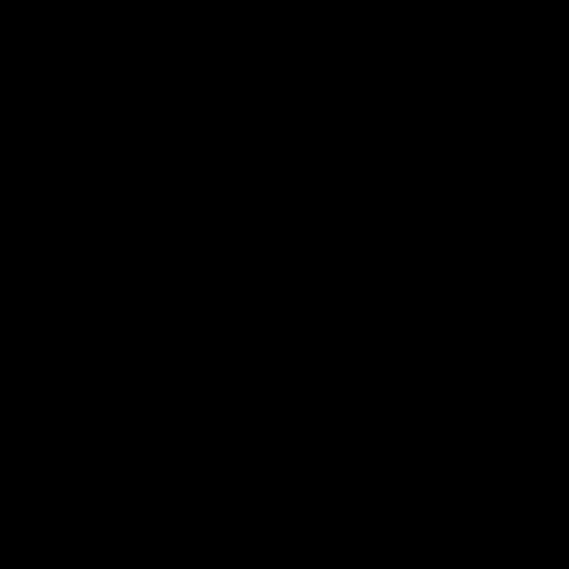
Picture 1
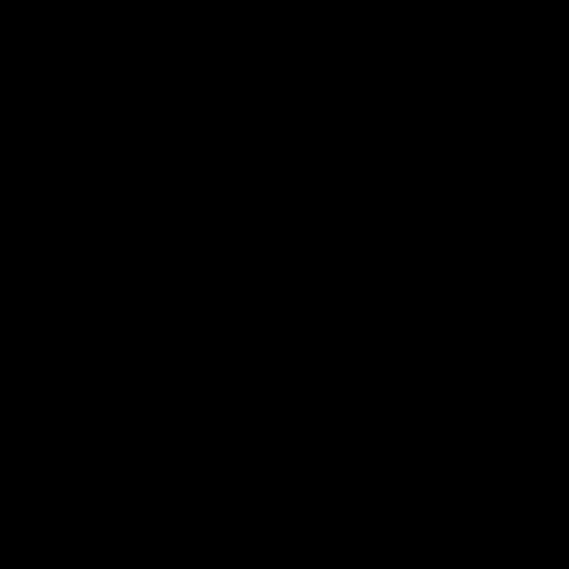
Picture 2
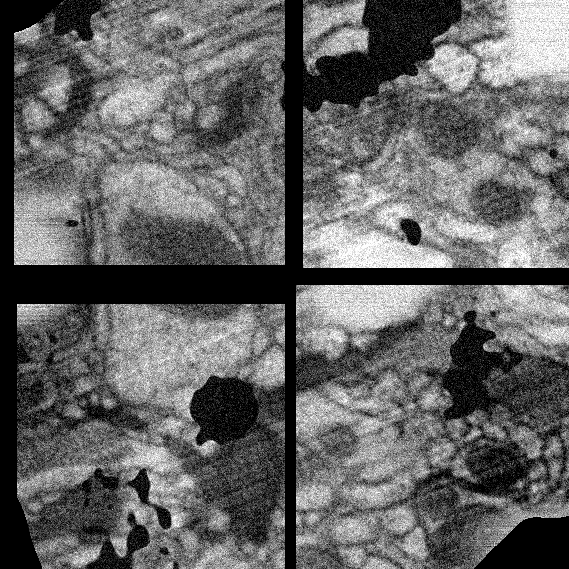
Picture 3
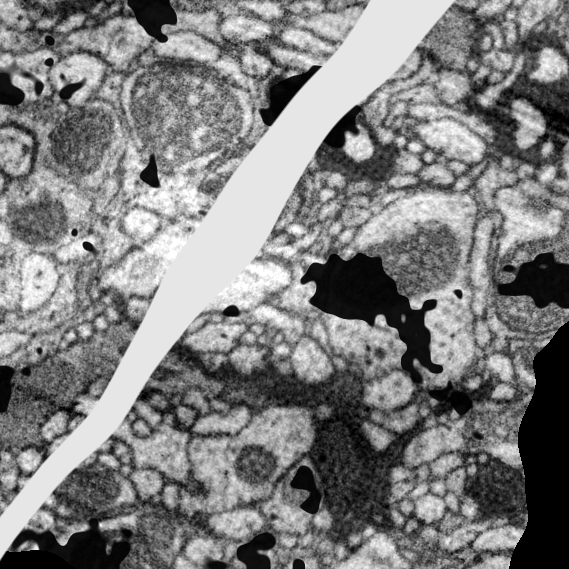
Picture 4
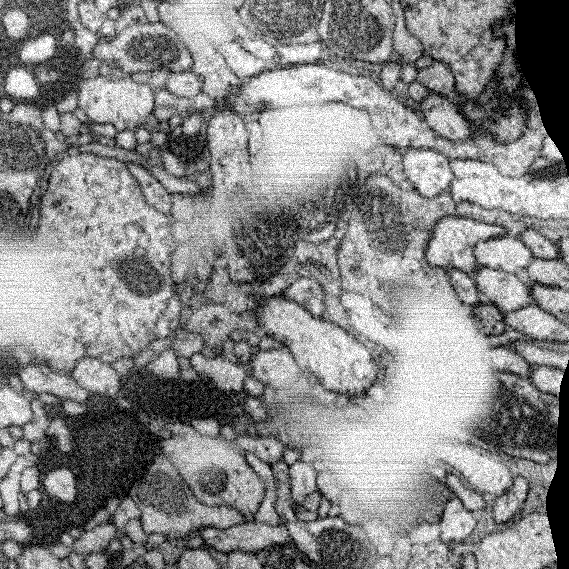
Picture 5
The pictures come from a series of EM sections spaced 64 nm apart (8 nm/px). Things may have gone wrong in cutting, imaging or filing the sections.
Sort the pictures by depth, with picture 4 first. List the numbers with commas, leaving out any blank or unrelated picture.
4, 3, 5

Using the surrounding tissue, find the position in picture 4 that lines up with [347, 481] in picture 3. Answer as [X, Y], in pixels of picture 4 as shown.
[250, 508]

